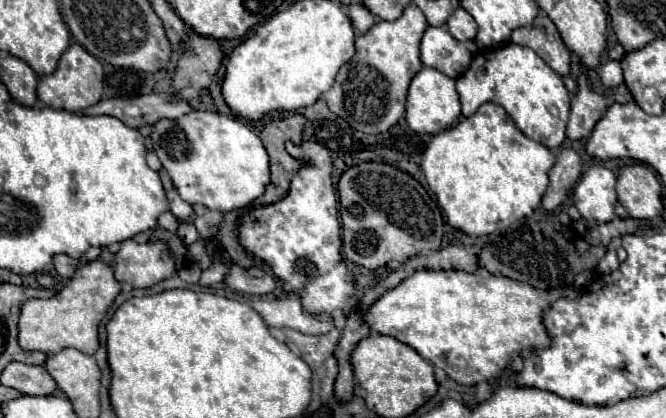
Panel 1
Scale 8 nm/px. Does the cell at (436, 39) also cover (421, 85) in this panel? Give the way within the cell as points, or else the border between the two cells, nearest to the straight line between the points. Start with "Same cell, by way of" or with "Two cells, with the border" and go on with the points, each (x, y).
Two cells, with the border (423, 66), (436, 69), (436, 71), (443, 73), (444, 75), (446, 75), (446, 77), (450, 77), (450, 79), (455, 80)

